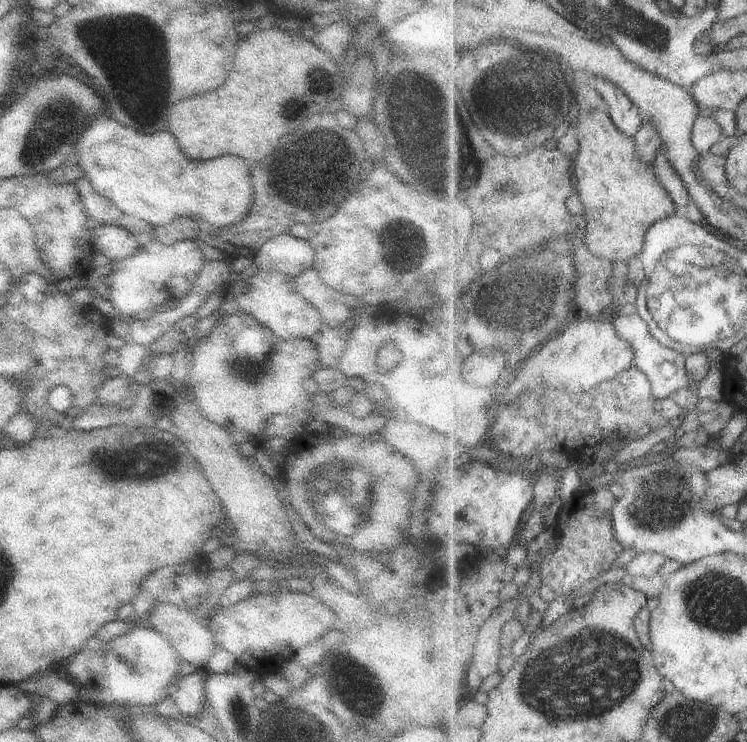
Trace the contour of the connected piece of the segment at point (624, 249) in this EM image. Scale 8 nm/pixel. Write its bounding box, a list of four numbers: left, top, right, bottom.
[574,107,682,265]

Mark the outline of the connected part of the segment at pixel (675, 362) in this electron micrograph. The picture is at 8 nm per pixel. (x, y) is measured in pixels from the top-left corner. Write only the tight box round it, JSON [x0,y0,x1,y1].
[616,314,692,399]

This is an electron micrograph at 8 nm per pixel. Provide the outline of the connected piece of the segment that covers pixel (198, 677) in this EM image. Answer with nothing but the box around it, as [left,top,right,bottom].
[171,666,207,720]

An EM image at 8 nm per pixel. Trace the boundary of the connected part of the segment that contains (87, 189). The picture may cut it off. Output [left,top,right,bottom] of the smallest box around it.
[75,175,124,225]

